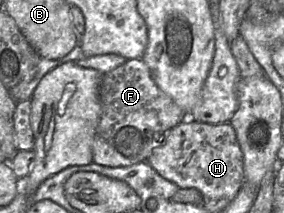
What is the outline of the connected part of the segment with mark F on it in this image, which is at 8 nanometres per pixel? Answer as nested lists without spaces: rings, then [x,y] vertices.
[[[129,59],[102,75],[99,84],[101,113],[92,143],[93,163],[108,167],[127,167],[146,162],[154,148],[161,146],[167,132],[188,118],[173,99],[154,82],[150,69],[140,59]]]

